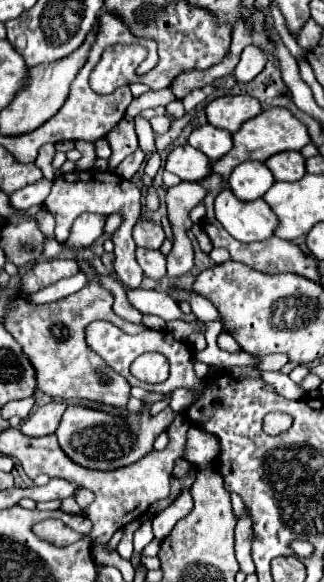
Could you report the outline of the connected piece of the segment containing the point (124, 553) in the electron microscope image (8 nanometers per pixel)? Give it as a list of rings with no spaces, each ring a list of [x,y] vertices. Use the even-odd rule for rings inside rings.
[[[137,519],[124,527],[124,535],[117,546],[117,552],[122,558],[131,558],[134,551],[133,535],[140,526],[140,520]]]

